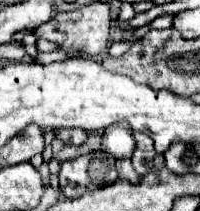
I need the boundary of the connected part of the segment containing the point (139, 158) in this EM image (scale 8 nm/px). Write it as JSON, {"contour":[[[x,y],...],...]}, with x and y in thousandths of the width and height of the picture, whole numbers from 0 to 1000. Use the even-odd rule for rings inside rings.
{"contour":[[[675,621],[665,640],[675,640],[685,697],[675,697],[675,716],[665,716],[655,763],[665,763],[675,810],[685,810],[695,829],[725,829],[735,810],[755,810],[755,773],[765,773],[765,744],[775,744],[775,706],[765,706],[755,659],[745,659],[725,630]]]}

